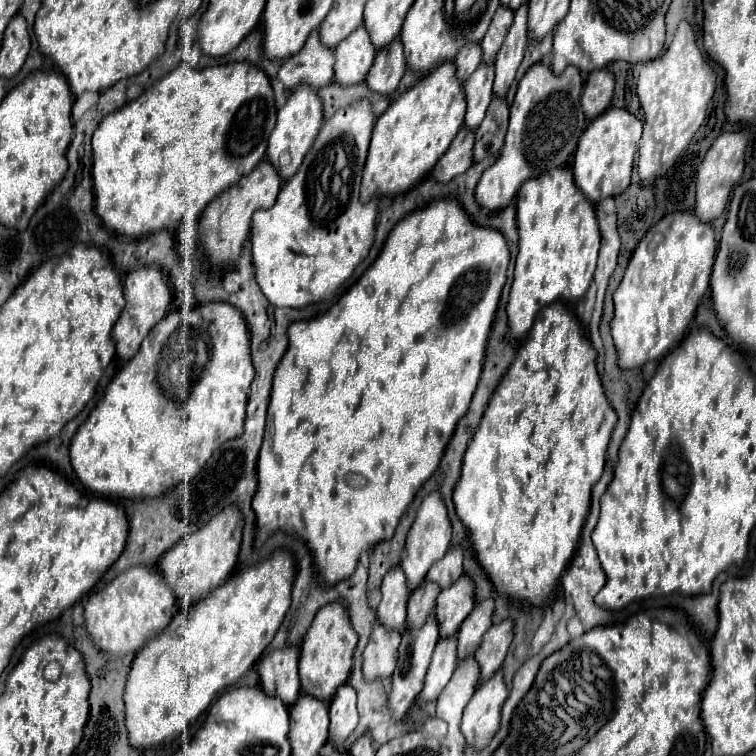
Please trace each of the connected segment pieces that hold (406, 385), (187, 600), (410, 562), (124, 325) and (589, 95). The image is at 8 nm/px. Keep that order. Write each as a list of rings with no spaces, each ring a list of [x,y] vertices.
[[[446,196],[432,200],[420,210],[406,214],[390,232],[380,256],[364,272],[364,276],[354,284],[324,316],[304,322],[294,322],[288,328],[288,350],[284,352],[276,372],[274,386],[268,406],[268,428],[264,434],[264,444],[258,460],[258,492],[254,496],[252,510],[256,514],[256,540],[258,546],[276,530],[298,534],[304,538],[316,558],[316,566],[326,584],[338,584],[346,580],[358,562],[360,552],[376,546],[382,540],[390,540],[400,516],[412,502],[418,488],[434,474],[440,464],[442,452],[454,434],[458,420],[466,414],[476,384],[482,374],[482,364],[486,356],[486,344],[498,300],[506,282],[506,268],[510,262],[510,252],[502,232],[492,228],[474,226],[456,196]]]
[[[238,506],[224,508],[222,512],[218,512],[218,516],[214,516],[214,520],[204,524],[200,530],[188,534],[184,540],[180,540],[160,558],[158,568],[162,570],[164,580],[176,586],[177,601],[184,608],[198,602],[212,588],[218,588],[218,584],[222,584],[232,574],[238,562],[242,528],[244,528],[244,520]]]
[[[430,492],[418,508],[416,520],[414,520],[410,532],[408,532],[406,548],[404,548],[404,554],[402,554],[402,568],[404,568],[406,584],[408,584],[410,590],[414,590],[420,582],[424,582],[430,566],[448,552],[450,536],[452,536],[452,526],[450,526],[450,520],[448,520],[446,506],[444,506],[438,492]]]
[[[142,266],[142,268],[138,268],[126,276],[124,296],[126,296],[126,306],[124,306],[118,322],[114,324],[112,338],[116,340],[118,356],[122,360],[130,360],[140,350],[140,344],[148,336],[148,332],[166,316],[170,302],[172,302],[172,288],[170,288],[168,276],[162,268]]]
[[[608,68],[590,72],[584,92],[582,92],[582,110],[588,118],[600,116],[610,108],[610,100],[614,94],[614,76]]]

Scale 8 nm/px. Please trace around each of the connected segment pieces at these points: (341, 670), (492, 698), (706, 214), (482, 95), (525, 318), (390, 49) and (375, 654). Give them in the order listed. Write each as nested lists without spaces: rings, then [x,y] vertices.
[[[336,600],[320,608],[310,628],[306,630],[300,646],[298,674],[302,682],[302,692],[310,692],[310,696],[318,696],[320,700],[330,702],[330,696],[334,696],[336,688],[344,684],[350,674],[352,654],[356,650],[356,644],[358,644],[358,636],[350,624],[346,606],[340,600]]]
[[[502,670],[478,684],[462,716],[462,734],[466,738],[466,744],[484,748],[490,742],[500,726],[500,714],[506,698],[508,688],[504,684]]]
[[[748,130],[724,132],[714,140],[710,150],[706,152],[706,156],[696,172],[696,210],[694,212],[702,222],[712,222],[714,218],[718,218],[724,212],[734,186],[742,178],[746,146],[748,146]]]
[[[482,62],[478,70],[464,84],[468,110],[466,110],[466,126],[476,130],[484,120],[486,108],[492,98],[492,82],[494,82],[494,64]]]
[[[554,168],[526,180],[518,190],[516,208],[520,240],[514,282],[506,306],[510,340],[524,338],[534,316],[552,302],[570,302],[584,296],[592,282],[600,248],[594,204],[590,204],[574,184],[570,168]]]
[[[396,36],[390,44],[378,50],[376,60],[366,76],[366,84],[374,92],[392,94],[398,88],[398,82],[404,76],[404,70],[406,70],[404,48],[400,38]]]
[[[378,620],[372,626],[370,642],[364,650],[364,676],[366,680],[378,680],[380,676],[392,676],[398,660],[400,632],[388,630]]]

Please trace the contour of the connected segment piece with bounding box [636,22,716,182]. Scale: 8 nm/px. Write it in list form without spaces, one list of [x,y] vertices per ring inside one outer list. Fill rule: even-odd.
[[[680,22],[666,54],[642,64],[638,76],[638,96],[644,110],[644,134],[640,140],[638,172],[642,182],[662,176],[674,160],[686,150],[706,116],[706,106],[714,96],[716,74],[706,66],[706,58],[696,44],[694,30],[688,22]]]

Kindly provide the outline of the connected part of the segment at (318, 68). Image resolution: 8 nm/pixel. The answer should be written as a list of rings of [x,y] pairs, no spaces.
[[[314,30],[304,48],[286,58],[278,70],[278,82],[292,90],[298,84],[310,84],[314,90],[330,84],[334,80],[334,50],[324,46],[320,32]]]

